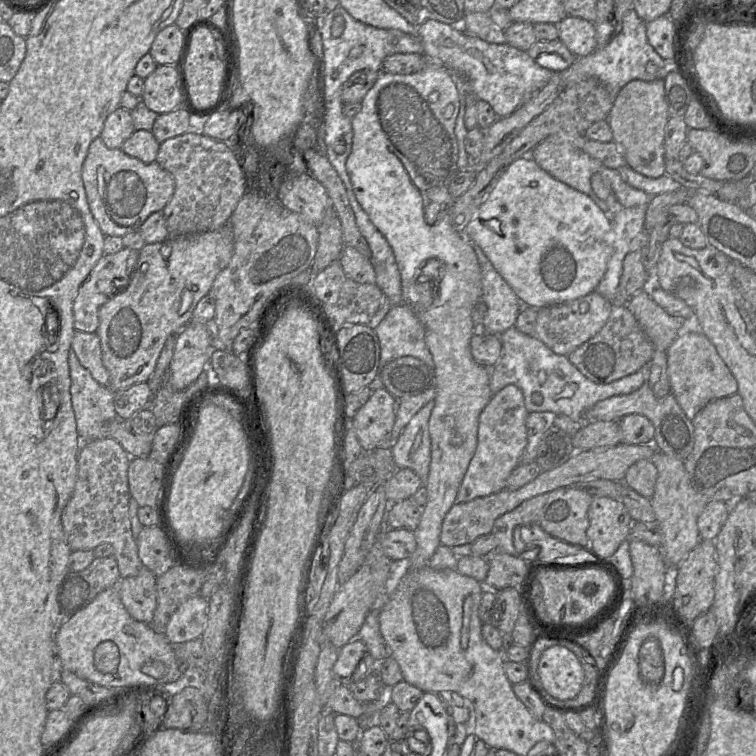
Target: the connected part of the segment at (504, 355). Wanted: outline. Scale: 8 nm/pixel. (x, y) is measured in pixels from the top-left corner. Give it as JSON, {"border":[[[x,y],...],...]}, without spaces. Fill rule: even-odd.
{"border":[[[515,326],[499,334],[502,350],[498,360],[491,367],[486,367],[489,385],[493,395],[507,385],[517,386],[523,393],[525,407],[529,413],[564,414],[574,422],[583,422],[583,413],[596,403],[607,398],[630,394],[644,383],[641,371],[625,376],[609,384],[594,383],[585,377],[565,355],[558,355],[542,341],[532,335],[519,331]],[[545,371],[546,381],[540,384],[538,372]]]}

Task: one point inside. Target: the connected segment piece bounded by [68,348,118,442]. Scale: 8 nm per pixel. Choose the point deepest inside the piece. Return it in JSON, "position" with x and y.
{"position":[93,404]}

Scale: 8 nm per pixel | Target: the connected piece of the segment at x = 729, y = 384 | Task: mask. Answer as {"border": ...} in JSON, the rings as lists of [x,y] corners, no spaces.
{"border":[[[683,330],[667,350],[670,391],[692,421],[701,408],[712,400],[737,393],[738,383],[714,345],[698,330]]]}

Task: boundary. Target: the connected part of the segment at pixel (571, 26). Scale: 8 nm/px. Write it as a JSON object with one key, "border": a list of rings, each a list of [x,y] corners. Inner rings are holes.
{"border":[[[567,16],[554,25],[558,29],[558,40],[575,56],[585,57],[597,49],[596,29],[593,22]]]}

